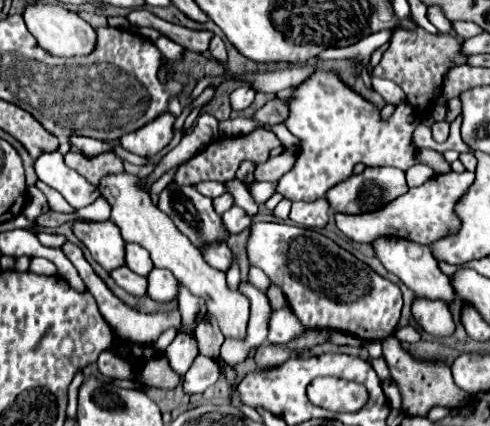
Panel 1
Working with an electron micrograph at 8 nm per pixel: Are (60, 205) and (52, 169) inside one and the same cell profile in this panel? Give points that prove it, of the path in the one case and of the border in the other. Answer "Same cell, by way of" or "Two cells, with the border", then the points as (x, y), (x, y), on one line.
Two cells, with the border (39, 180), (60, 193), (75, 210)

